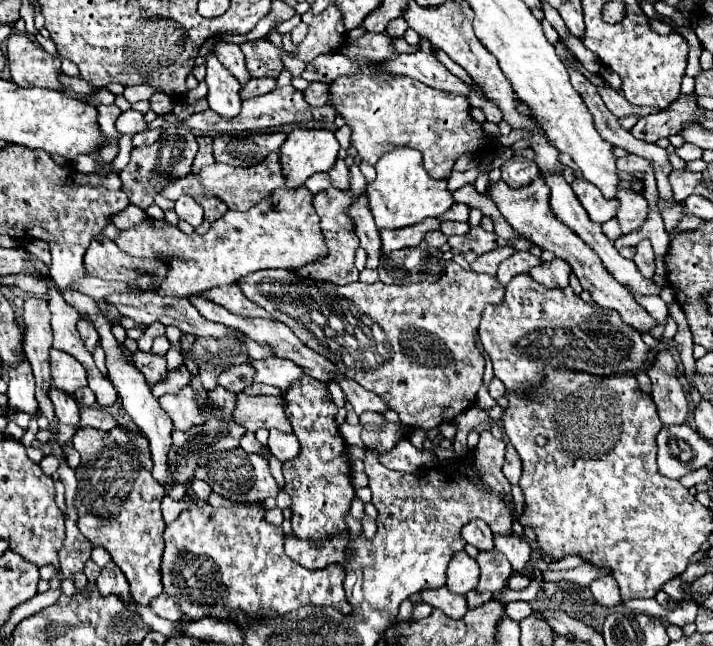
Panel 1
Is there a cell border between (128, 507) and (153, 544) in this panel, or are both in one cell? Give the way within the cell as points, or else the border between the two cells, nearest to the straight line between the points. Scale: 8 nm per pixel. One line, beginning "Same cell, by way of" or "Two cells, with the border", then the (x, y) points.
Same cell, by way of (129, 507), (133, 538)

